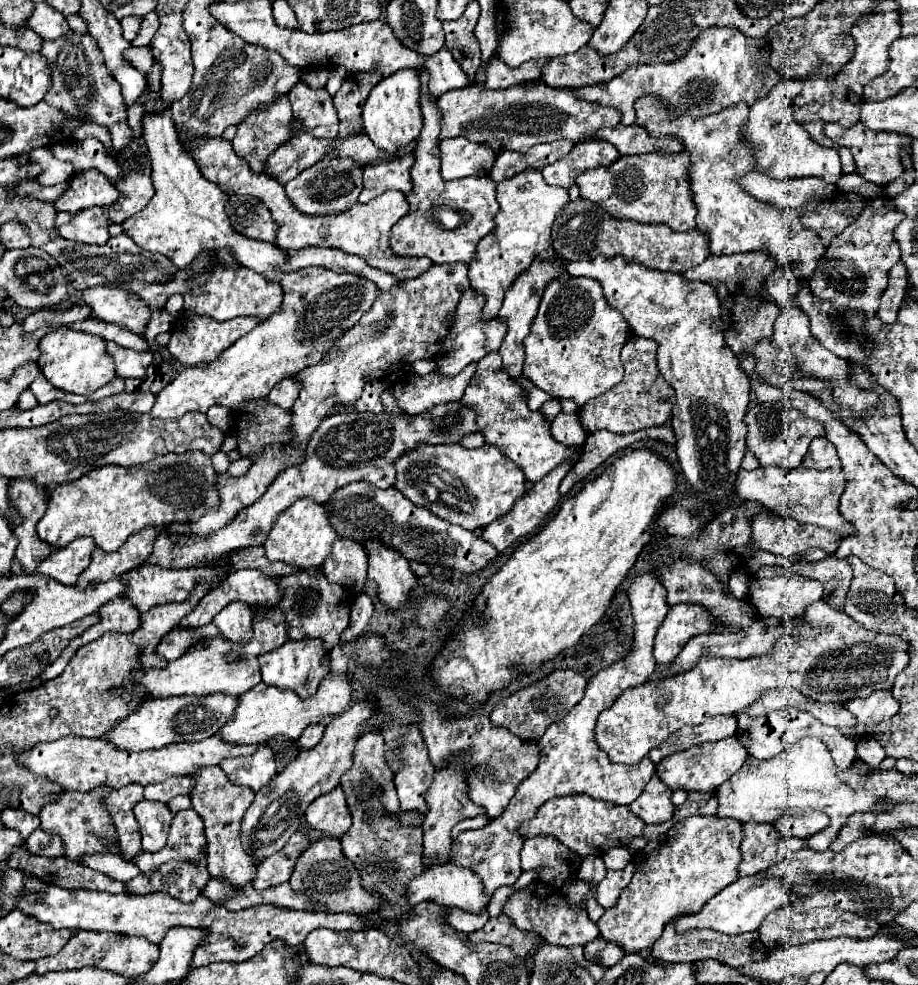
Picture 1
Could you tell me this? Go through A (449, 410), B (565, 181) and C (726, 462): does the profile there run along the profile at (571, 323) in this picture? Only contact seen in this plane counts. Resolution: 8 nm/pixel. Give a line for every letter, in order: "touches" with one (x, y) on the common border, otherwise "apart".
A: apart
B: apart
C: touches (605, 297)

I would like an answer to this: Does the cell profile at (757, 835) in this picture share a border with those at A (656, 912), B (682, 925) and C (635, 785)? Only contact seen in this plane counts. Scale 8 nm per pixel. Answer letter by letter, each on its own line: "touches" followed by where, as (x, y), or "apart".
A: touches (740, 849)
B: touches (747, 876)
C: apart

